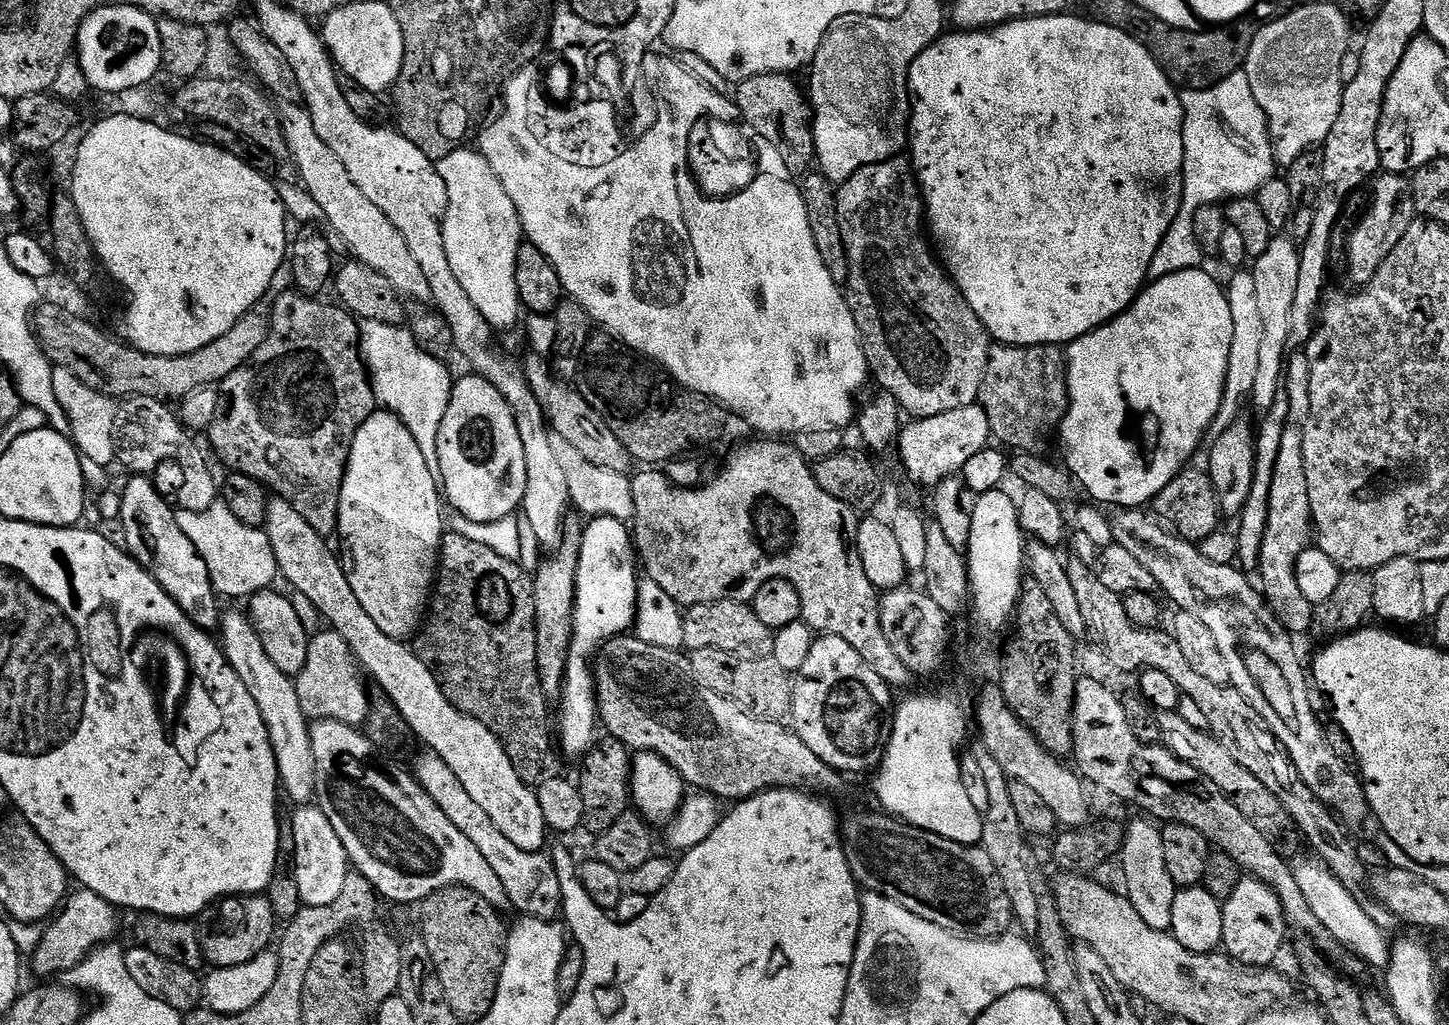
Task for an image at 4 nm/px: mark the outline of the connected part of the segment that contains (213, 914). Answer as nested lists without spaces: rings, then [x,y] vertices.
[[[267,895],[229,896],[215,904],[208,905],[198,917],[200,945],[205,961],[212,968],[242,966],[258,954],[269,951],[268,944],[277,935],[278,919],[271,909]]]

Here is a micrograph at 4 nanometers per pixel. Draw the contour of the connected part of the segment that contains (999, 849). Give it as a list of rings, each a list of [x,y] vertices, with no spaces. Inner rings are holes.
[[[983,746],[977,747],[974,755],[978,762],[978,770],[982,770],[990,802],[982,813],[982,838],[979,847],[984,848],[986,854],[990,854],[990,862],[994,862],[994,870],[998,870],[998,878],[1002,878],[1002,886],[1010,898],[1012,914],[1018,928],[1020,924],[1019,931],[1025,937],[1032,938],[1038,930],[1038,898],[1034,894],[1034,873],[1028,869],[1028,848],[1024,845],[1026,833],[1018,822],[1014,805],[1010,802],[1010,781],[1002,766],[998,766],[994,758],[990,758]]]

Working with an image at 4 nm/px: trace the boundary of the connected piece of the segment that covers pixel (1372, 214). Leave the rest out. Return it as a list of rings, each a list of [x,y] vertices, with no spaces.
[[[1381,171],[1371,181],[1372,205],[1368,213],[1360,220],[1360,225],[1352,232],[1348,240],[1348,276],[1356,283],[1363,286],[1371,282],[1374,274],[1390,258],[1394,246],[1402,242],[1406,230],[1418,219],[1418,213],[1412,197],[1412,181],[1407,175],[1398,172]]]

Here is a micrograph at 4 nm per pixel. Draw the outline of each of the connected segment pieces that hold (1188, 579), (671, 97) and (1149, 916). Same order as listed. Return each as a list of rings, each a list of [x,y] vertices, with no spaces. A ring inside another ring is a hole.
[[[1140,508],[1120,510],[1115,514],[1117,516],[1113,515],[1110,520],[1114,543],[1122,546],[1122,550],[1126,550],[1146,570],[1150,570],[1157,589],[1161,593],[1164,591],[1177,604],[1175,607],[1179,611],[1194,614],[1194,618],[1198,618],[1198,622],[1203,622],[1210,630],[1210,634],[1214,634],[1214,642],[1218,642],[1218,650],[1222,650],[1222,658],[1226,658],[1226,667],[1230,670],[1231,687],[1236,688],[1238,694],[1242,694],[1242,698],[1246,698],[1246,702],[1250,702],[1250,706],[1262,715],[1263,720],[1270,726],[1271,732],[1278,738],[1279,744],[1290,754],[1298,774],[1301,775],[1306,786],[1313,791],[1314,796],[1325,807],[1331,808],[1347,827],[1358,826],[1364,823],[1366,818],[1369,819],[1371,808],[1363,783],[1359,775],[1355,771],[1350,772],[1346,769],[1349,767],[1345,761],[1340,760],[1332,752],[1325,738],[1323,723],[1319,723],[1312,712],[1312,702],[1308,698],[1310,680],[1306,675],[1305,665],[1304,668],[1300,665],[1300,656],[1292,645],[1293,637],[1276,621],[1275,614],[1269,610],[1257,585],[1255,583],[1252,585],[1239,567],[1230,564],[1218,566],[1218,562],[1210,562],[1202,558],[1197,545],[1176,535],[1155,515],[1147,516]]]
[[[648,54],[644,60],[648,64],[649,75],[656,77],[662,106],[665,107],[660,129],[643,134],[637,140],[632,130],[616,130],[620,150],[612,162],[602,166],[580,166],[562,160],[558,154],[548,156],[548,153],[540,152],[536,148],[536,140],[531,140],[530,134],[525,131],[524,115],[527,114],[527,106],[521,99],[510,101],[504,113],[488,129],[485,127],[479,133],[478,151],[486,158],[490,170],[494,170],[498,182],[502,182],[506,194],[510,194],[510,202],[514,202],[518,210],[520,227],[527,243],[546,254],[554,270],[558,270],[558,278],[565,293],[585,308],[592,321],[604,327],[601,329],[607,330],[635,353],[642,352],[656,360],[654,362],[680,387],[723,404],[733,416],[742,417],[752,427],[753,433],[768,438],[792,438],[799,433],[819,428],[847,429],[847,424],[851,420],[853,423],[858,412],[856,395],[863,390],[864,383],[870,380],[868,359],[864,356],[864,347],[860,345],[860,331],[848,309],[845,293],[830,270],[826,270],[822,254],[818,254],[818,246],[814,246],[814,236],[810,234],[810,218],[806,218],[806,206],[802,202],[799,187],[791,179],[779,180],[770,174],[761,174],[760,184],[756,184],[752,192],[744,192],[740,200],[728,200],[728,204],[704,204],[704,200],[696,196],[692,184],[688,184],[690,174],[684,172],[684,136],[689,136],[696,125],[705,119],[704,112],[711,110],[712,94],[698,77],[691,76],[678,61],[671,60],[676,58],[668,56]]]
[[[1140,818],[1127,825],[1123,852],[1119,863],[1124,863],[1124,888],[1129,902],[1138,910],[1142,922],[1159,932],[1167,932],[1172,926],[1172,903],[1178,891],[1170,870],[1166,870],[1166,850],[1162,850],[1163,831],[1151,819]]]

